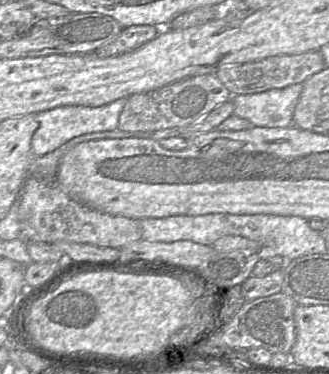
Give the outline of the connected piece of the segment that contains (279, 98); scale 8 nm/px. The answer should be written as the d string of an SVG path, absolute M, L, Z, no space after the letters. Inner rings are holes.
M302 83L253 94L232 95L233 115L249 120L254 127L284 128L293 125L293 114L303 90Z

